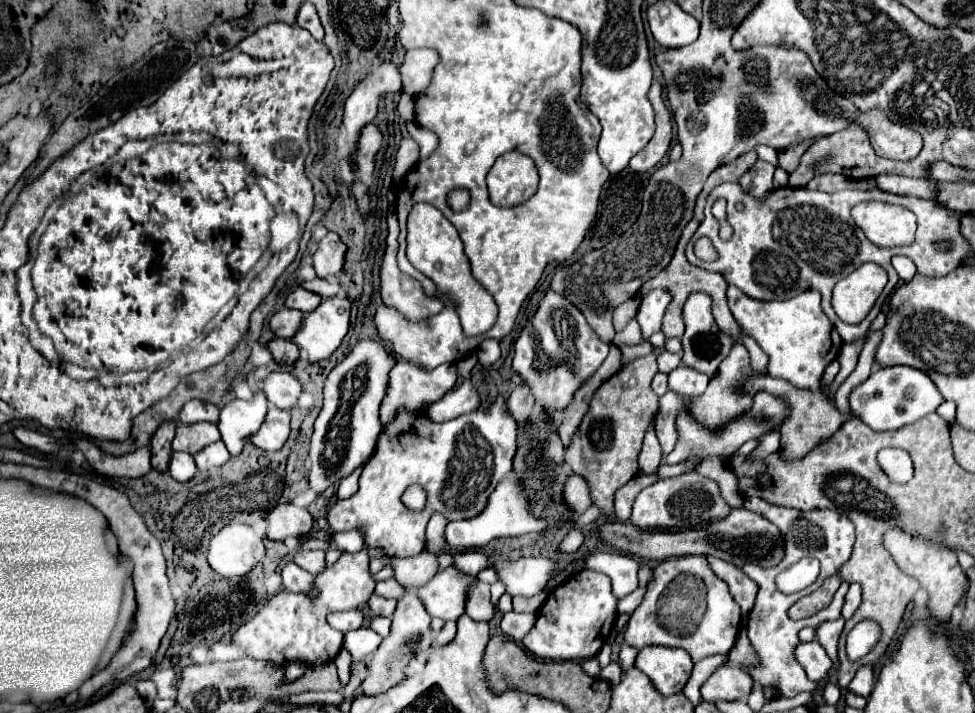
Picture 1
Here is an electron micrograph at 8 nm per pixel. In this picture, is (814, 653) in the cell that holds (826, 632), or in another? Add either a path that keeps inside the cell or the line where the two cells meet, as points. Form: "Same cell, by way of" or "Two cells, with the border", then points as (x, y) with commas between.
Two cells, with the border (816, 640), (825, 648), (825, 651), (829, 654), (829, 657), (833, 663), (833, 667)

